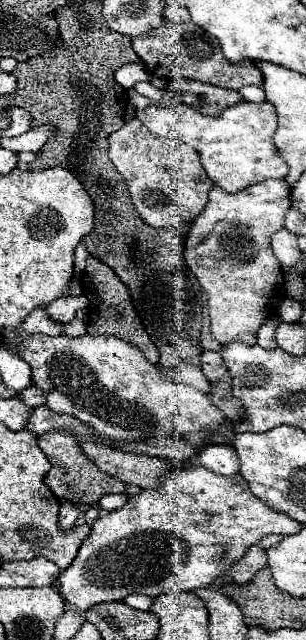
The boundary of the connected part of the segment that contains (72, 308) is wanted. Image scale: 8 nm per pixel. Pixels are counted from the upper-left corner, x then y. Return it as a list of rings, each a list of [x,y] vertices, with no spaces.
[[[67,295],[67,297],[59,297],[59,299],[55,299],[53,303],[49,303],[49,305],[47,305],[47,313],[49,313],[55,321],[67,325],[69,321],[75,319],[77,311],[79,311],[79,309],[85,309],[85,307],[87,307],[85,295],[79,295],[79,297]]]

